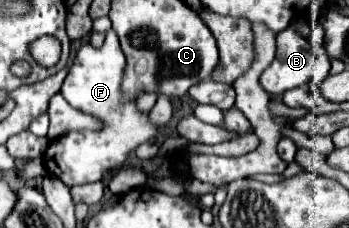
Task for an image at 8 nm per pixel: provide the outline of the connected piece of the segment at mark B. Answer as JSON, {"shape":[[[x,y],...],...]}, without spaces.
{"shape":[[[290,26],[276,36],[276,58],[272,66],[266,68],[266,72],[262,72],[260,82],[268,94],[280,96],[286,90],[304,86],[306,82],[322,82],[328,74],[330,74],[330,58],[326,56],[326,50],[310,44],[294,26]]]}

